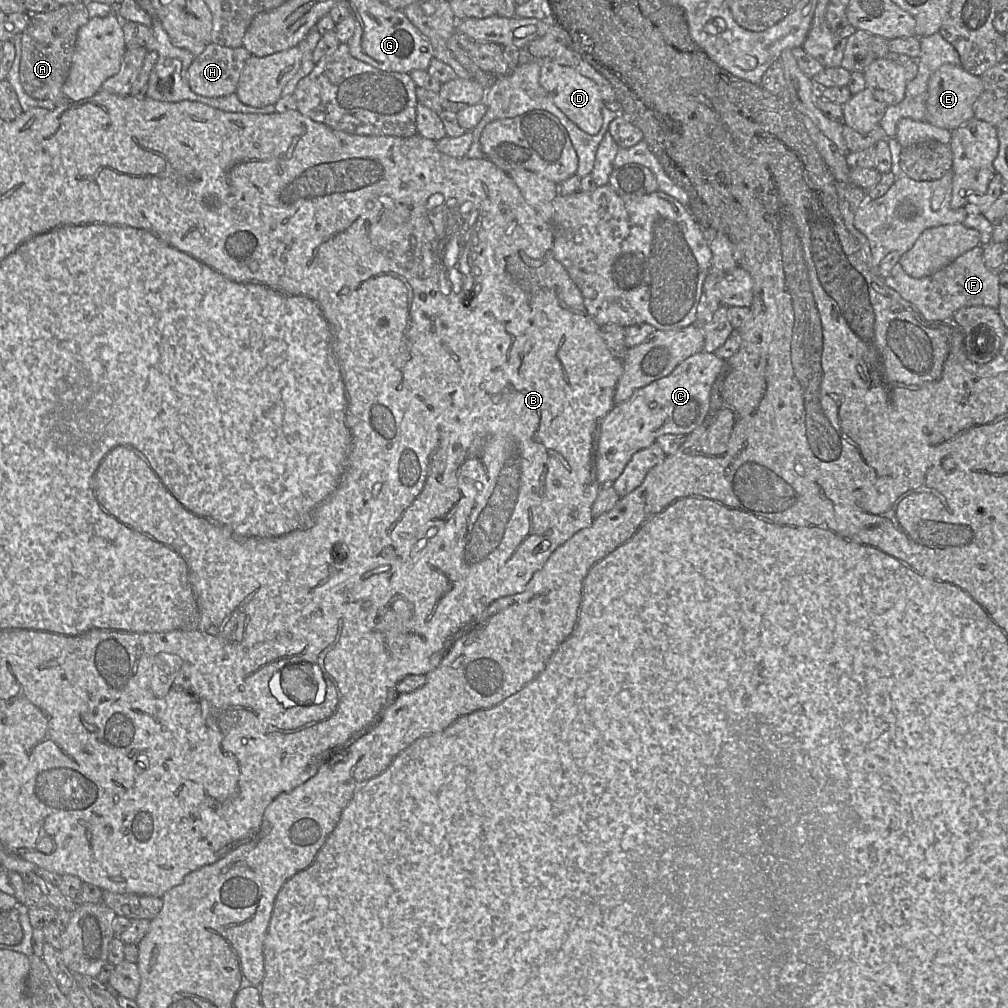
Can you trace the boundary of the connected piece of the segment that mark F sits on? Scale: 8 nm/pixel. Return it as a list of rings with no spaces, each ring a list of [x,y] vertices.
[[[978,245],[956,258],[939,271],[922,278],[913,278],[897,263],[884,283],[895,290],[904,300],[913,304],[928,322],[944,322],[964,307],[987,306],[997,310],[999,305],[999,270],[986,267],[983,245]]]

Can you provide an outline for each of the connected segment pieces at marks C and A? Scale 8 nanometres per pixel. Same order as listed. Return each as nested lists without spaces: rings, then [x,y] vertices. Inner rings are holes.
[[[701,351],[680,364],[667,376],[634,391],[631,397],[606,414],[600,427],[596,453],[596,477],[601,485],[612,485],[633,454],[652,445],[664,434],[687,435],[705,420],[711,388],[725,361],[714,353]]]
[[[86,3],[60,5],[51,12],[31,14],[30,21],[22,33],[22,55],[20,60],[20,82],[24,91],[38,100],[51,100],[56,106],[73,102],[63,93],[62,87],[68,76],[78,30],[89,20]]]

